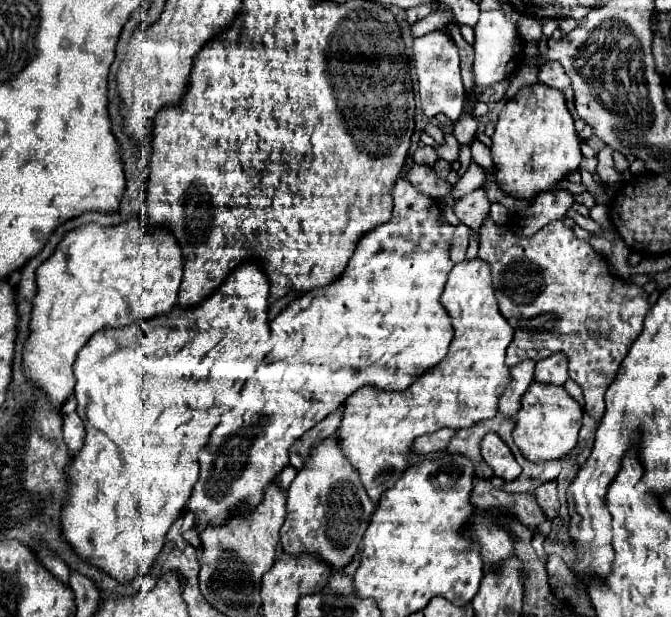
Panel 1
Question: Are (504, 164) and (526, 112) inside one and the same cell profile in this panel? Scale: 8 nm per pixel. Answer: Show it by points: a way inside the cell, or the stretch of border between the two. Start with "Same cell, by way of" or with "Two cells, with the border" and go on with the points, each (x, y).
Same cell, by way of (518, 158)

